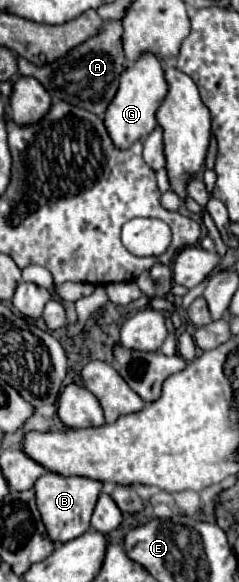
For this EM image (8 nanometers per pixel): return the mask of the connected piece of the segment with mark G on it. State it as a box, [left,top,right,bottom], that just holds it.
[104,54,168,150]

